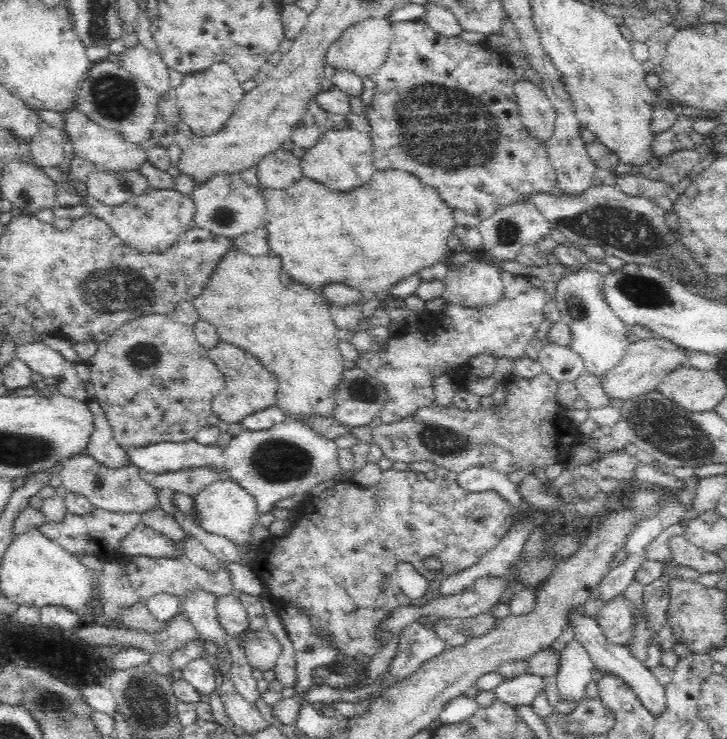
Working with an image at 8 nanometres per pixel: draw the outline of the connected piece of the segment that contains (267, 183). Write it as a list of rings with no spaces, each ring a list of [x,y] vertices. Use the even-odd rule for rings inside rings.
[[[281,148],[263,156],[256,168],[260,189],[284,189],[303,178],[299,160]]]

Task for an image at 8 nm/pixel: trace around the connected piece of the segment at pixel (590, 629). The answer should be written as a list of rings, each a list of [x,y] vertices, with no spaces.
[[[576,612],[570,622],[574,624],[575,636],[587,648],[591,657],[593,669],[600,674],[612,675],[620,678],[633,692],[652,715],[660,715],[665,710],[665,689],[664,685],[659,683],[653,671],[646,668],[645,664],[634,658],[627,645],[619,645],[610,642],[603,633],[600,625],[592,617],[580,615],[582,612]]]

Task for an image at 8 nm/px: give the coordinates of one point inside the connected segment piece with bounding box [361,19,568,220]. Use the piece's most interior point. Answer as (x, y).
(445, 109)

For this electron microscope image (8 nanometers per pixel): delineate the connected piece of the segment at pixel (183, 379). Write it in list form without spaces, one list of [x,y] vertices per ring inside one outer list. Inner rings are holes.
[[[148,314],[137,320],[128,322],[119,330],[116,330],[115,333],[112,333],[112,336],[108,340],[99,343],[97,351],[87,360],[86,364],[90,368],[88,382],[92,382],[92,386],[96,390],[95,396],[99,400],[101,407],[106,411],[114,427],[115,439],[123,447],[129,446],[130,444],[135,444],[136,446],[148,445],[154,442],[184,442],[194,438],[200,428],[209,424],[208,417],[213,413],[211,405],[213,396],[225,384],[225,374],[208,356],[207,349],[197,341],[192,326],[175,322],[171,314]]]

